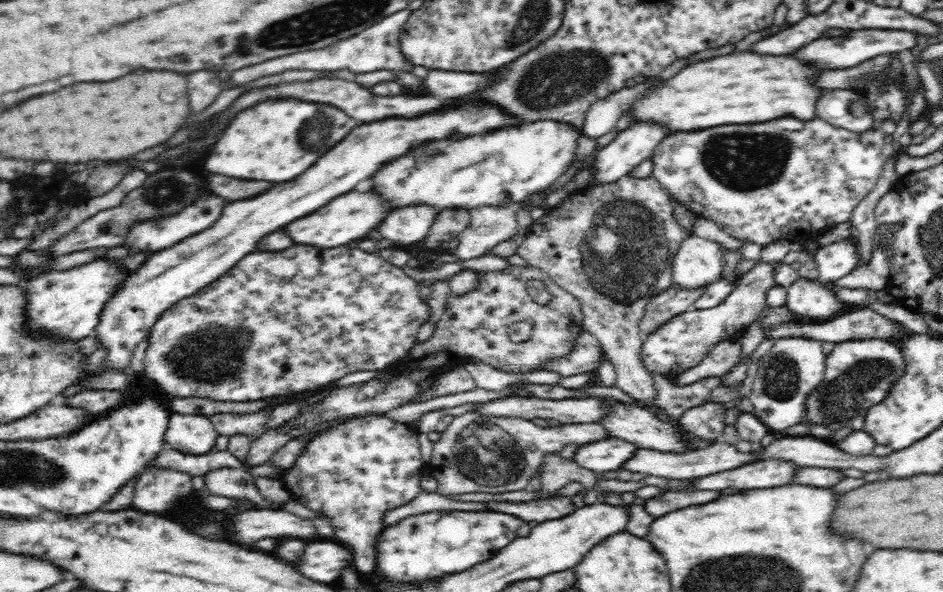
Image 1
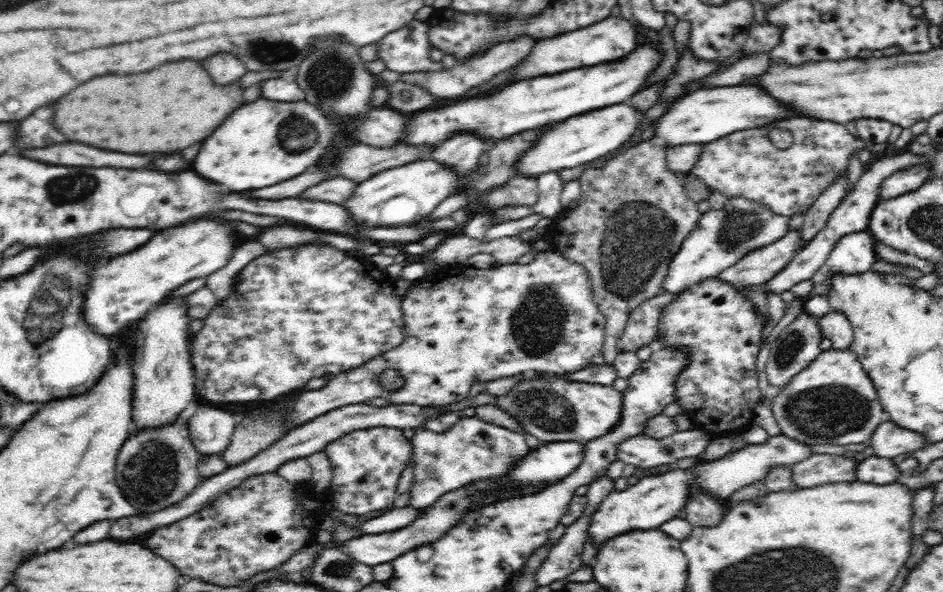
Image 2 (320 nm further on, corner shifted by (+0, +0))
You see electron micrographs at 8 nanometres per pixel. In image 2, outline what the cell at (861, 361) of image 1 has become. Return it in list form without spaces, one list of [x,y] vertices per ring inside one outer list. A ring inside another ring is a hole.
[[[853,347],[846,350],[831,348],[822,351],[817,355],[816,360],[812,360],[804,370],[792,376],[788,384],[780,388],[780,392],[771,400],[771,411],[778,426],[782,429],[782,435],[810,446],[821,444],[846,446],[867,442],[871,440],[872,433],[880,424],[891,420],[879,401],[871,378],[862,368],[862,363],[856,359]]]

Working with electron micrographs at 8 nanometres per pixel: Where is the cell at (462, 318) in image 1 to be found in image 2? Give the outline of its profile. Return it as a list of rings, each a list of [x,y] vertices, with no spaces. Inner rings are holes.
[[[555,249],[537,252],[533,262],[528,264],[497,264],[489,269],[478,269],[476,267],[471,268],[468,266],[441,268],[437,273],[424,276],[422,280],[413,283],[407,291],[407,294],[402,298],[400,311],[402,311],[401,328],[404,329],[404,340],[402,340],[402,344],[396,346],[396,348],[392,350],[388,350],[386,353],[379,354],[362,366],[356,366],[356,368],[344,370],[343,372],[333,375],[327,383],[318,390],[302,390],[301,393],[299,393],[297,401],[293,404],[293,411],[291,412],[292,427],[304,425],[306,422],[312,420],[312,418],[322,416],[322,414],[338,409],[341,406],[367,402],[373,398],[388,398],[392,404],[443,407],[452,404],[452,402],[464,400],[464,398],[468,396],[472,384],[476,381],[487,383],[488,381],[499,378],[515,377],[516,375],[532,372],[545,373],[548,375],[565,375],[566,373],[573,373],[592,365],[592,357],[595,357],[596,354],[601,352],[602,344],[604,344],[605,316],[601,313],[600,307],[594,300],[594,290],[592,290],[592,285],[590,285],[590,279],[585,266],[566,258]],[[380,370],[398,370],[398,372],[402,374],[402,378],[404,378],[404,386],[398,388],[398,390],[394,390],[394,392],[384,390],[382,384],[378,382],[378,376],[382,374]]]

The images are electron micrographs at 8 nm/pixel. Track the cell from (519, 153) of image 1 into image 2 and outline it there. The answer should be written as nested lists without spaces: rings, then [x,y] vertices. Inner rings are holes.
[[[622,103],[606,106],[598,110],[579,114],[560,121],[547,130],[536,143],[536,148],[528,150],[518,162],[516,171],[522,177],[540,177],[548,172],[558,172],[562,168],[576,168],[588,164],[610,152],[620,149],[645,121],[645,111],[633,105]]]

